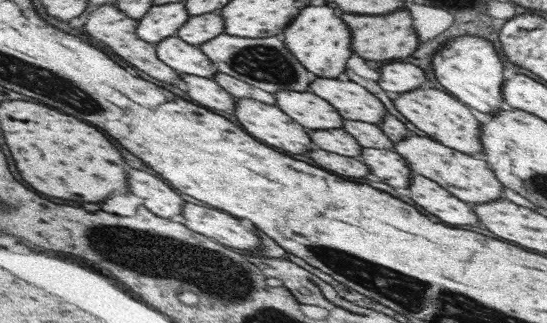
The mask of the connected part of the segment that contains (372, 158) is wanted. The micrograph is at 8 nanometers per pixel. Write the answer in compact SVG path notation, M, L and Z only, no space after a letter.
M362 147L361 160L369 166L369 170L387 182L393 188L407 188L411 180L411 170L407 161L391 149L383 150Z

